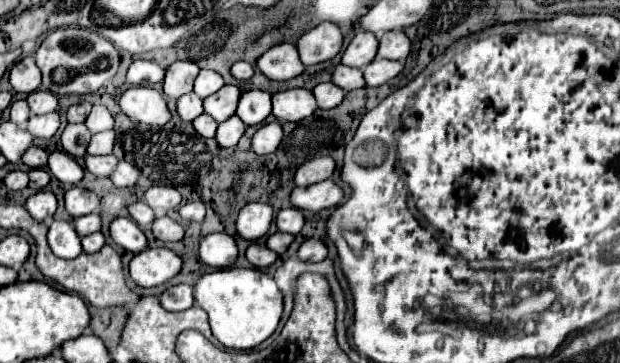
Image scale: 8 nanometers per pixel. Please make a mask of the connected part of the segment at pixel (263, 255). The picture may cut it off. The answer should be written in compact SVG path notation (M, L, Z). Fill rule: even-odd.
M252 242L252 244L248 246L248 250L246 250L246 258L250 260L252 266L256 266L256 268L266 268L266 266L272 266L272 264L276 262L278 254L270 252L270 248L264 246L264 244L260 244L260 242Z

